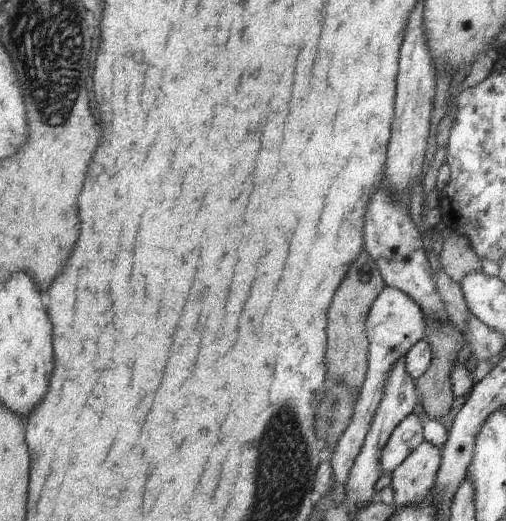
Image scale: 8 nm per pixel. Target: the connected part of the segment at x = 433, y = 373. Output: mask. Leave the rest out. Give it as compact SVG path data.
M424 319L425 330L423 340L429 345L431 362L421 377L414 381L414 391L424 411L424 417L429 420L440 420L448 413L451 404L455 402L451 392L450 373L456 362L456 355L463 347L462 334L449 321L437 321L437 319Z

